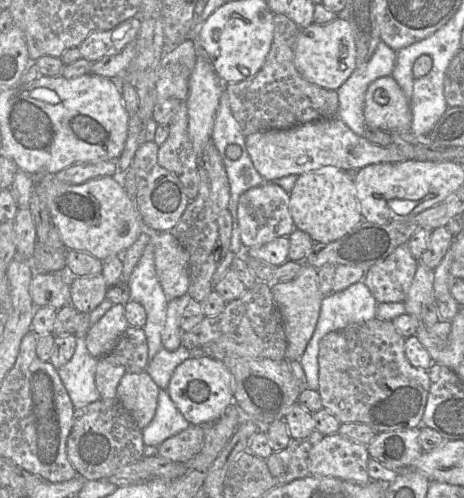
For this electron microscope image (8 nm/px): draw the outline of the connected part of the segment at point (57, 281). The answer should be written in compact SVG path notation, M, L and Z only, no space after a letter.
M67 270L61 274L36 273L30 283L30 294L35 307L52 307L56 310L71 303L70 276Z

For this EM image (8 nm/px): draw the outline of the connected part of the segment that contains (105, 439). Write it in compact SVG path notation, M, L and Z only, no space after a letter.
M116 398L99 399L75 409L67 455L78 475L87 481L107 479L120 468L141 460L144 447L143 431Z

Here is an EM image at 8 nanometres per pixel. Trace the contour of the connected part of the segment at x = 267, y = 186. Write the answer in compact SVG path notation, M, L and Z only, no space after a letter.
M264 182L244 192L239 198L237 214L244 250L261 246L279 237L289 237L295 229L290 213L290 194L274 183Z

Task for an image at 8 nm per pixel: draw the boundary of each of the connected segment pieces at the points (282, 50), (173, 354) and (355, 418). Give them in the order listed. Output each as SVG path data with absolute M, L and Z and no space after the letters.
M274 14L273 42L261 70L252 79L225 85L229 107L244 136L268 130L289 129L337 116L337 91L307 81L295 67L294 56L300 32L301 29L294 21L285 15Z
M181 345L175 351L164 347L149 361L145 371L160 389L167 390L174 370L185 360L191 358L191 351Z
M373 320L332 331L319 345L319 394L323 407L343 423L363 423L377 433L418 429L428 400L428 371L414 367L406 357L404 338L388 320Z

